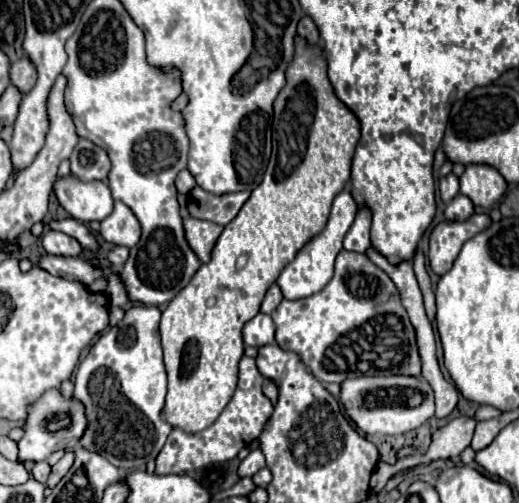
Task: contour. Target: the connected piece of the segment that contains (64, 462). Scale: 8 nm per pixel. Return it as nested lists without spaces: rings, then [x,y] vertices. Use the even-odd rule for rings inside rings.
[[[66,451],[64,457],[52,467],[52,473],[50,473],[46,485],[48,485],[48,487],[54,487],[54,485],[68,473],[68,469],[72,467],[72,463],[74,463],[74,453],[72,453],[72,451]]]

